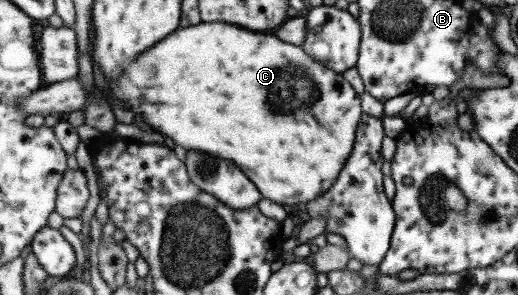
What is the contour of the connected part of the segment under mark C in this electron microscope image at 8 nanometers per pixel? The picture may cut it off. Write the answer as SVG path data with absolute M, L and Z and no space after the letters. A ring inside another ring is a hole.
M221 21L173 30L131 58L123 72L115 78L107 78L103 87L93 84L93 91L108 105L111 95L115 105L119 103L123 109L137 113L157 133L169 137L179 147L195 149L237 165L265 199L287 209L295 207L295 203L307 204L331 187L351 153L356 125L362 114L360 96L342 74L313 60L301 46L288 44L273 34ZM313 103L319 107L315 117L309 111Z

